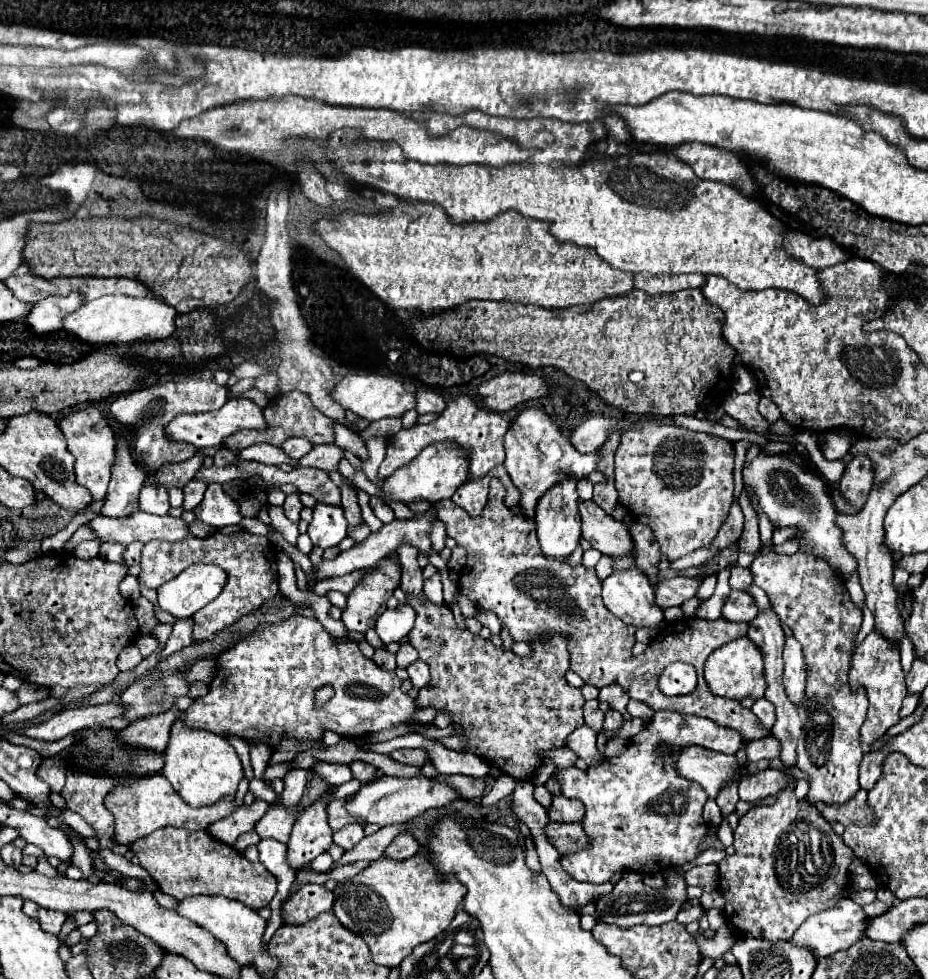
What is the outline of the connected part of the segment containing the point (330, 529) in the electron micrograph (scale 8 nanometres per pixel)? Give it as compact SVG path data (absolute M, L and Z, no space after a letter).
M317 502L307 534L313 540L313 546L323 550L337 546L347 536L347 520L343 516L343 508Z

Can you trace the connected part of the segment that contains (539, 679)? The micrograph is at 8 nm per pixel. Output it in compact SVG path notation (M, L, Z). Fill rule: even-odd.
M407 598L407 602L417 612L415 626L409 632L411 644L419 652L419 658L427 662L431 670L431 682L421 688L417 696L419 708L435 706L437 710L451 712L453 722L467 728L467 752L485 758L503 774L511 774L517 780L531 780L537 768L541 766L537 752L565 746L565 740L573 732L573 728L583 724L581 708L585 704L585 698L579 688L569 686L565 680L565 672L569 670L565 638L555 636L547 644L537 640L537 644L533 644L533 654L529 658L519 658L513 652L497 650L489 640L483 640L481 636L475 636L469 630L459 630L455 626L451 610L445 604L435 606L429 600L425 604L419 598Z

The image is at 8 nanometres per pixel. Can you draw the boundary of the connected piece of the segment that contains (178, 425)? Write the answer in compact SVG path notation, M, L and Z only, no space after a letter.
M229 398L225 402L223 408L219 408L217 412L203 412L203 414L181 414L177 416L167 428L165 432L177 440L177 442L189 442L197 448L215 448L221 446L221 442L231 436L237 430L265 430L269 428L269 424L265 424L265 416L263 416L263 408L259 408L253 400L249 398Z

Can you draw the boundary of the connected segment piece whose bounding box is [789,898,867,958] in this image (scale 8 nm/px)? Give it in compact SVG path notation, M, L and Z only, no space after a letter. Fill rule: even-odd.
M843 898L841 900L841 906L837 908L829 908L825 912L819 912L819 914L813 914L809 916L801 926L799 930L791 936L791 944L797 944L801 948L807 948L809 952L813 952L817 958L819 956L831 956L839 950L845 950L849 946L853 946L861 936L863 936L863 928L865 928L865 912L859 904L855 904L851 898Z

